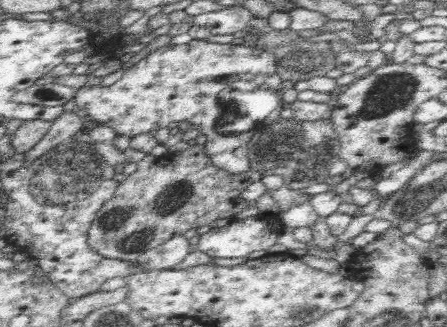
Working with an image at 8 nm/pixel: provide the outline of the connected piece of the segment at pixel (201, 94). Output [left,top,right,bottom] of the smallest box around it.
[73,40,284,175]

